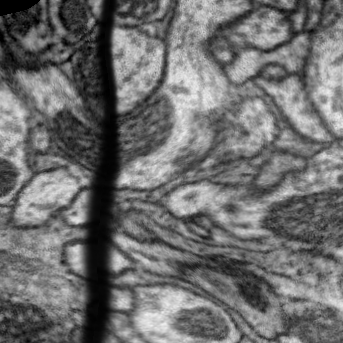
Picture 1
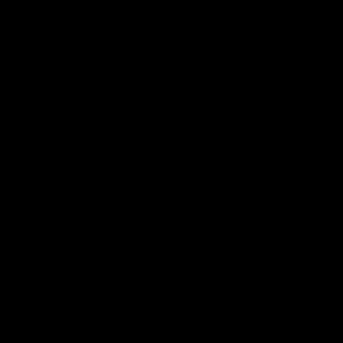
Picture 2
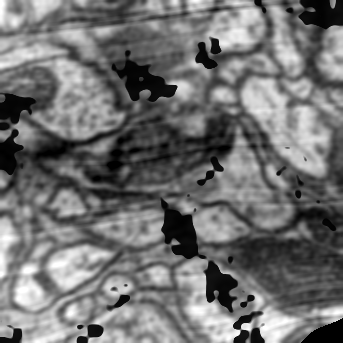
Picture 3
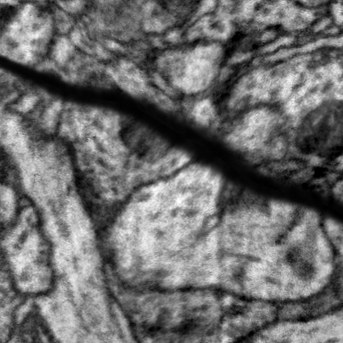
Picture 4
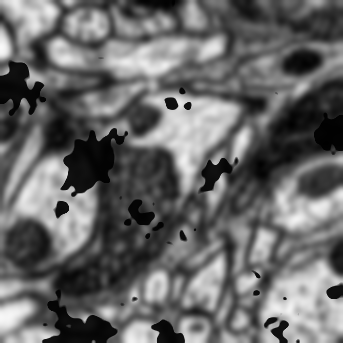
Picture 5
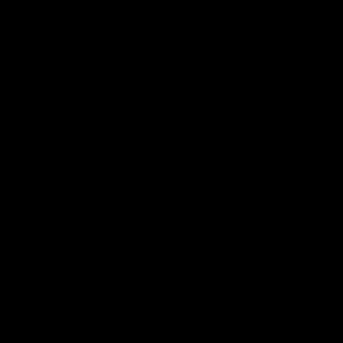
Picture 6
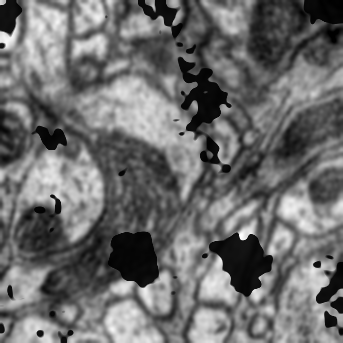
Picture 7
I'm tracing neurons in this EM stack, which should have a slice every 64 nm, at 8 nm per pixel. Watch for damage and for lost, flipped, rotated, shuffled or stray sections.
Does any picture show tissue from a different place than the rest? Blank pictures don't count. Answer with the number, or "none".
4

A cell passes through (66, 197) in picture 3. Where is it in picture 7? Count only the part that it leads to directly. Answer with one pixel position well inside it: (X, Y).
(155, 294)

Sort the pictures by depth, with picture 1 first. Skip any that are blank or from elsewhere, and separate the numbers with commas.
1, 7, 5, 3

